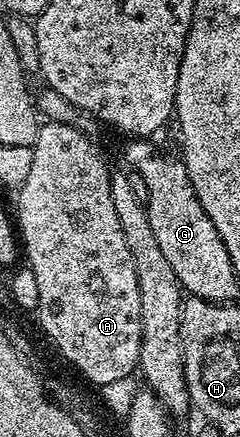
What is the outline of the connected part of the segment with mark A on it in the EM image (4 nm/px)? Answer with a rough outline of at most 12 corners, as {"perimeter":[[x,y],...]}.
{"perimeter":[[40,125],[18,187],[37,317],[95,388],[136,373],[112,167]]}

